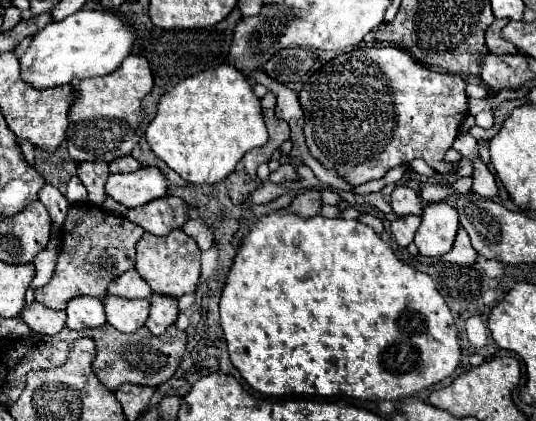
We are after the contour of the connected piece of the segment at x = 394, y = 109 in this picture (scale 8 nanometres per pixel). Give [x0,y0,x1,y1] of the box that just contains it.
[298,45,468,187]

